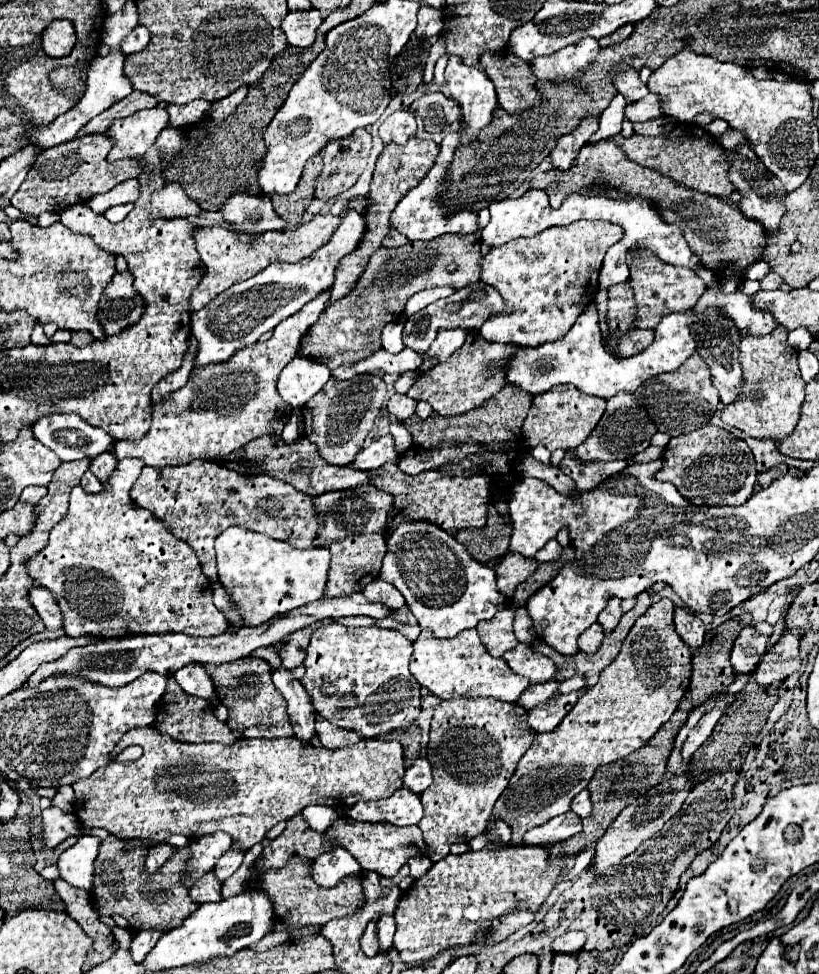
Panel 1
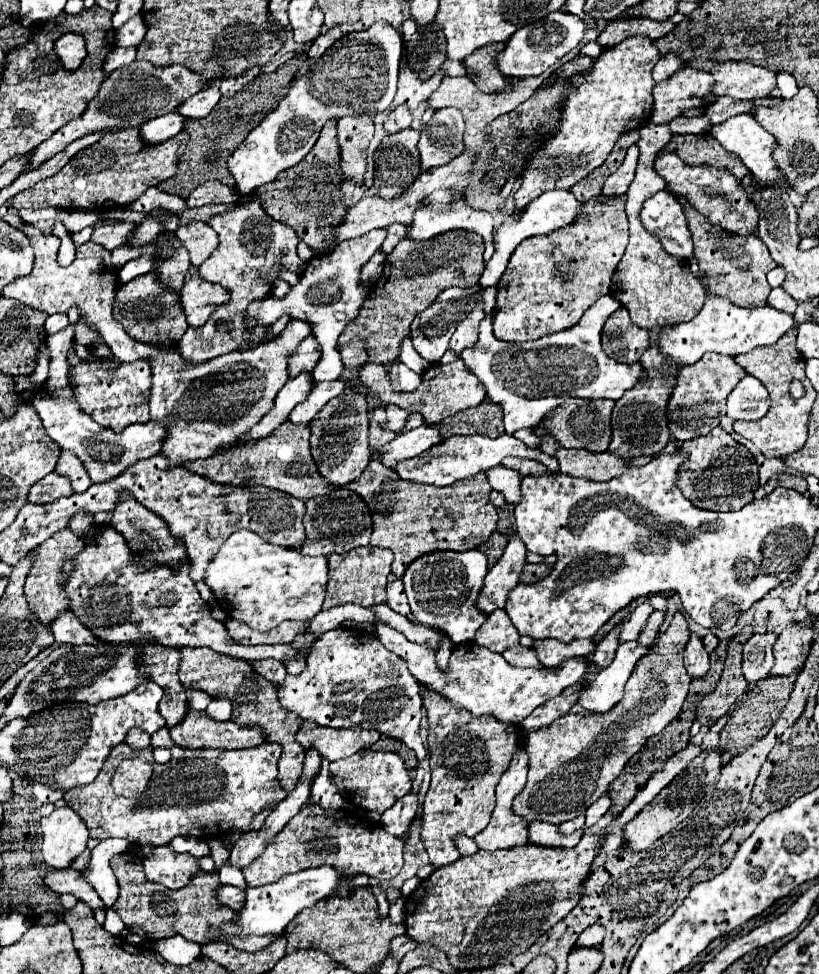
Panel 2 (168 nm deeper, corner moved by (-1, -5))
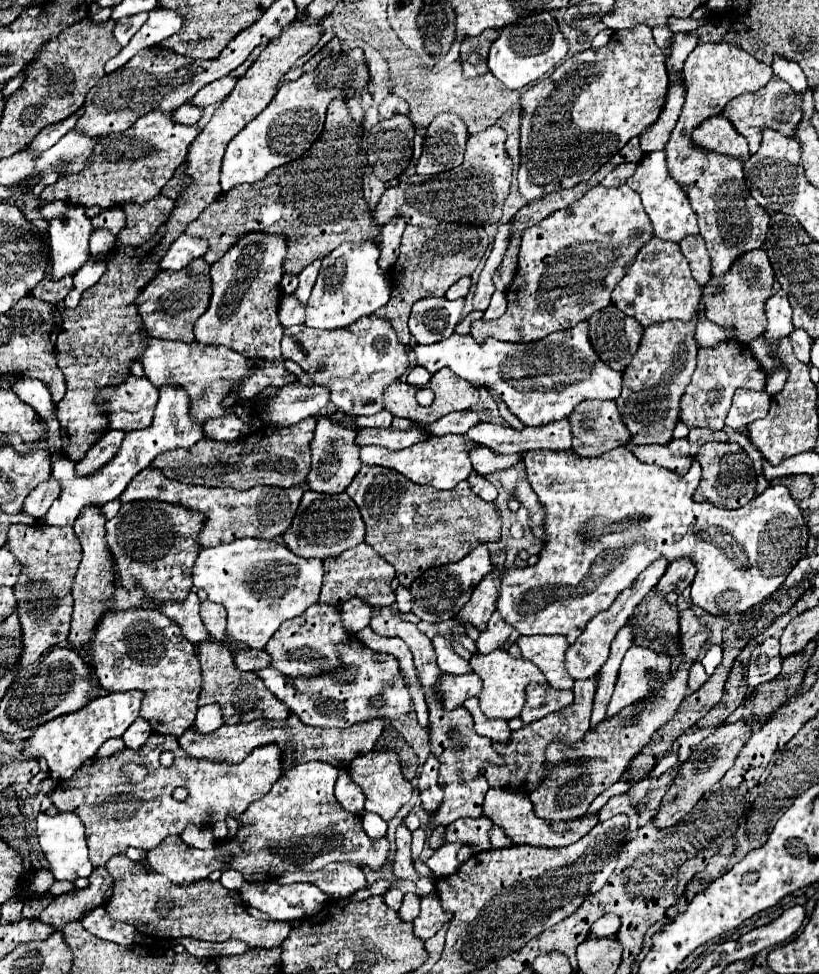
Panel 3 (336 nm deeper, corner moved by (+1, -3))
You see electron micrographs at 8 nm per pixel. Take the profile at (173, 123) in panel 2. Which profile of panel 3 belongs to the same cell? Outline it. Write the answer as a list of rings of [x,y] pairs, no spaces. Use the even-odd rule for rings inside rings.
[[[187,103],[187,105],[181,105],[179,109],[175,109],[175,111],[171,113],[171,119],[173,119],[175,123],[179,123],[179,125],[195,125],[201,115],[203,115],[201,109],[197,109],[195,105]]]

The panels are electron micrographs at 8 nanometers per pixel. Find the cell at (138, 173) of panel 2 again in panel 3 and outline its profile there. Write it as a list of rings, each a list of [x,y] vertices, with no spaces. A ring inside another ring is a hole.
[[[147,113],[123,133],[101,137],[93,149],[93,155],[89,157],[87,169],[65,175],[57,183],[43,187],[37,199],[41,205],[59,199],[67,205],[99,205],[105,209],[121,207],[125,203],[143,205],[149,199],[157,197],[161,187],[173,177],[177,167],[185,161],[185,151],[197,135],[197,127],[175,125],[171,121],[171,115]]]

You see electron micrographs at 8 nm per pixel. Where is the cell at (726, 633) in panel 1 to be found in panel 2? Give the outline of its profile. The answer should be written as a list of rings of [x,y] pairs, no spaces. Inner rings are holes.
[[[743,631],[731,639],[723,675],[715,691],[703,697],[703,701],[697,707],[697,721],[701,725],[709,725],[711,721],[719,721],[721,717],[725,717],[735,705],[737,695],[741,695],[747,689],[747,679],[741,673],[741,651],[743,651],[743,643],[749,637],[751,637],[751,631],[747,633]]]

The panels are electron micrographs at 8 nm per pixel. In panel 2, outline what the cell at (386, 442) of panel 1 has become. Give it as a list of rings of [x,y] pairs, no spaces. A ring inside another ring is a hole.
[[[421,425],[413,431],[401,431],[389,445],[385,445],[381,461],[385,467],[393,469],[399,461],[421,455],[437,443],[441,443],[441,429],[433,425]]]

